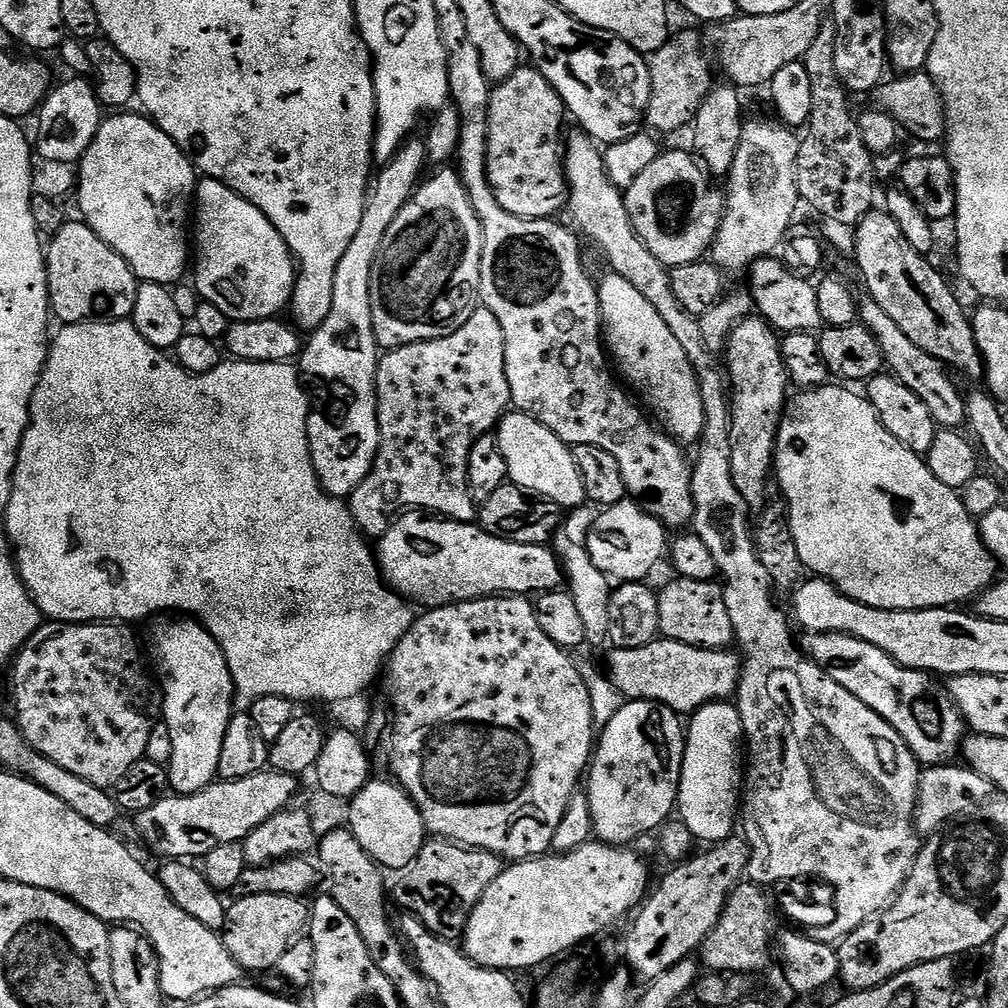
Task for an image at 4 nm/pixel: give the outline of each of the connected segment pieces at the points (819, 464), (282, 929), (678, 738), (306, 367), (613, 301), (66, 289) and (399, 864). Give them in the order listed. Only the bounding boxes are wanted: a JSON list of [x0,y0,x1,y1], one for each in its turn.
[[774,382,998,612],[222,892,310,973],[586,700,686,845],[298,138,428,497],[598,274,704,446],[46,222,138,325],[358,779,426,873]]

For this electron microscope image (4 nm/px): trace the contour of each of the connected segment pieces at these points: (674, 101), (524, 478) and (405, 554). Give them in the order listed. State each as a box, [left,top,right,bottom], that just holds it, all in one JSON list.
[[644,32,708,137],[494,410,585,508],[378,510,565,610]]

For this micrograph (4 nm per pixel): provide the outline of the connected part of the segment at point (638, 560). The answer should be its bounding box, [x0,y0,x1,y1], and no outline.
[584,498,668,583]

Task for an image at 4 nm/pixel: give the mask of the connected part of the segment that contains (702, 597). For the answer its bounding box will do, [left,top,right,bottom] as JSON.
[658,579,734,649]

